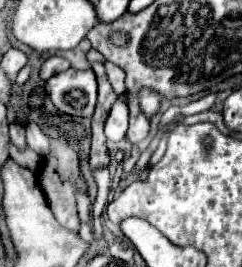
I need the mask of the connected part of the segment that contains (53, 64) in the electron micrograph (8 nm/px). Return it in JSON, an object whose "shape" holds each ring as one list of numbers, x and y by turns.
{"shape":[[50,56,50,58,46,58,46,60,44,60,44,64,42,64,40,78,42,78,42,80,48,80,52,74,64,72,66,68,70,68,70,62,68,62,68,60,58,58,58,56]]}

